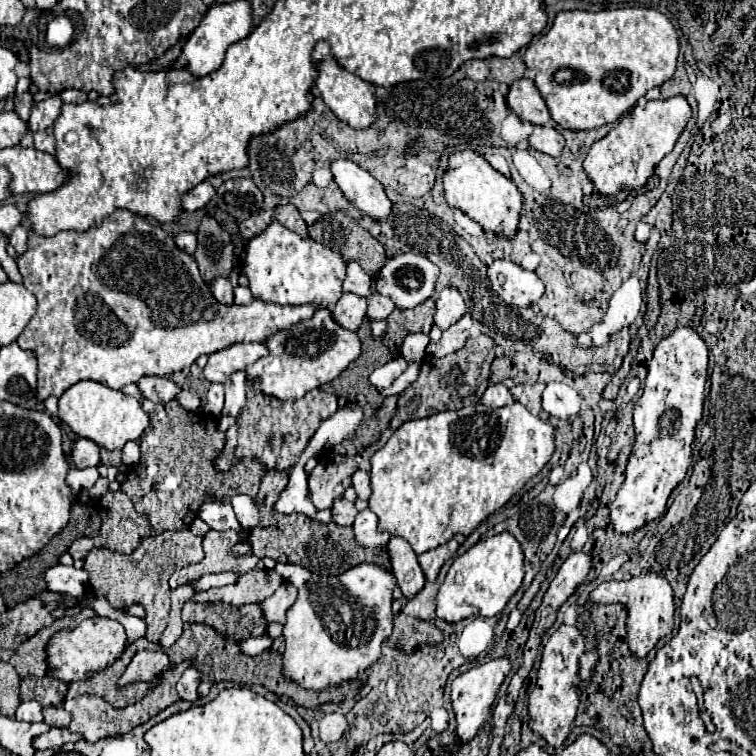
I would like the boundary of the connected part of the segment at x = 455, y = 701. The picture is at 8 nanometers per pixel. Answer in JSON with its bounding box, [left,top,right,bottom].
[443,657,511,753]

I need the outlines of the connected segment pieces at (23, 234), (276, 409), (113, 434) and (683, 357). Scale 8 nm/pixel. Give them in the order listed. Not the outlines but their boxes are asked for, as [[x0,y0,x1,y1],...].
[[9,225,27,255],[215,383,337,473],[59,379,149,451],[609,327,707,535]]

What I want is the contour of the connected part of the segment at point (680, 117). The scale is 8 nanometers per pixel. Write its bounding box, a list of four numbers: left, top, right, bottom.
[583,95,691,195]

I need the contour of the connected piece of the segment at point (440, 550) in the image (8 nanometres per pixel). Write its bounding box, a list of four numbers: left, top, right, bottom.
[417,545,451,581]

